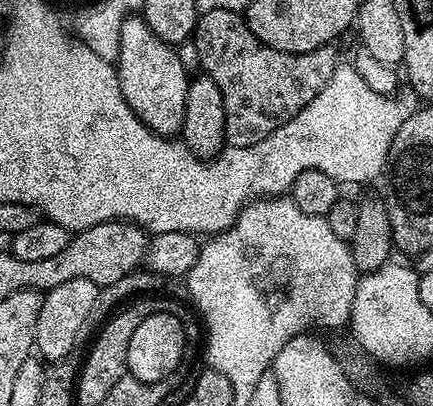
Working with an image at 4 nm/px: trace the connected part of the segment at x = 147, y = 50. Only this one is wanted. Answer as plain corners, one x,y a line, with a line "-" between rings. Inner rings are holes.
132,16
121,24
121,48
117,69
121,92
135,115
154,134
178,135
185,120
185,92
189,70
181,64
178,49
158,38
142,16

